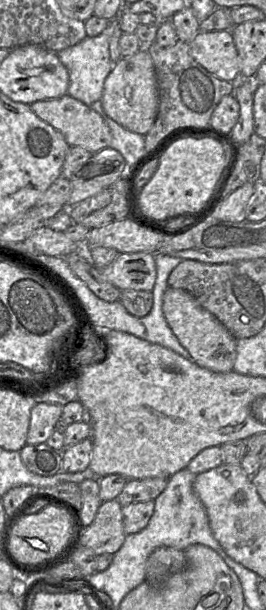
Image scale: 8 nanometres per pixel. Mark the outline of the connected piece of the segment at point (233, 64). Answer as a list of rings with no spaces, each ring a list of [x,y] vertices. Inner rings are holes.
[[[230,30],[202,32],[189,42],[191,56],[221,80],[237,82],[241,78],[240,57]]]

